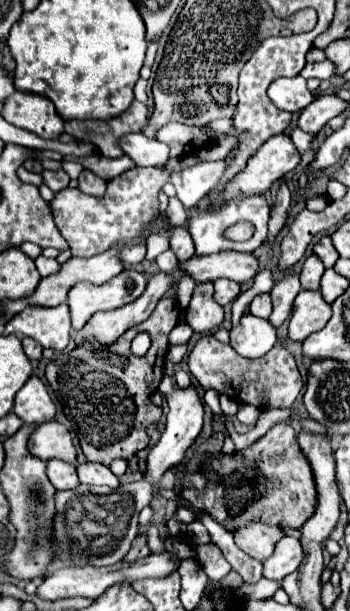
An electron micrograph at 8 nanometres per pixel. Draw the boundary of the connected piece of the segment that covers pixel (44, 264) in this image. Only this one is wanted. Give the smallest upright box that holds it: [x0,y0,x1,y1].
[35,255,61,277]

